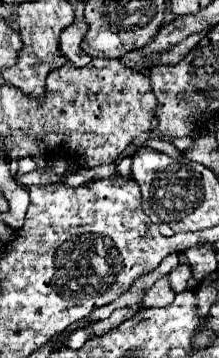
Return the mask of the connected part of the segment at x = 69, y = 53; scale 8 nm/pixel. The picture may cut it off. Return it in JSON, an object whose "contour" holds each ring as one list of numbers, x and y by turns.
{"contour":[[78,20,78,22,74,22,72,26,68,26,68,28,62,32,62,38,60,38,60,52,62,52,62,56,64,56,68,62,72,62,76,68,82,68,82,66,86,66,86,64,92,60,92,58,88,58,88,56,82,52,82,48,80,48,86,32,88,32,86,22,84,22,84,20]]}

